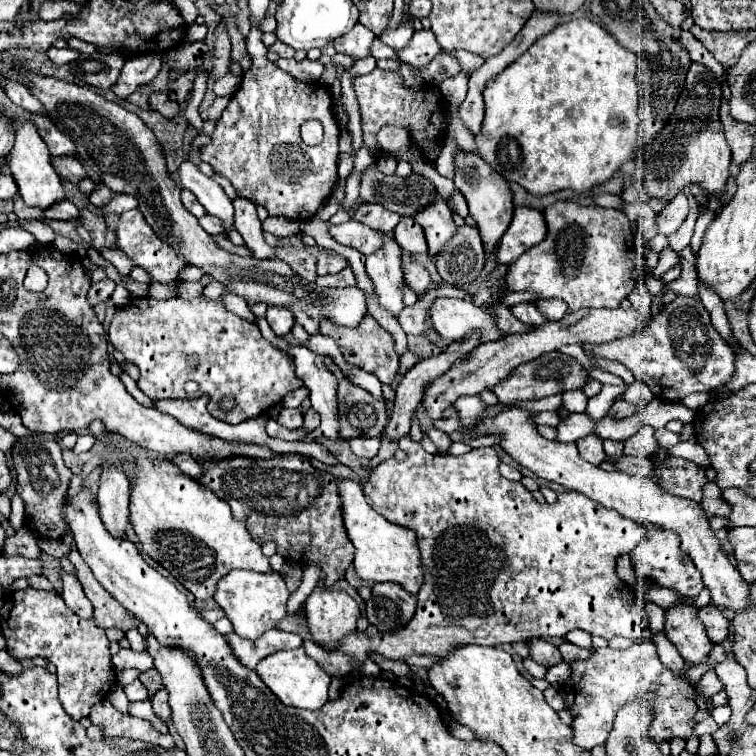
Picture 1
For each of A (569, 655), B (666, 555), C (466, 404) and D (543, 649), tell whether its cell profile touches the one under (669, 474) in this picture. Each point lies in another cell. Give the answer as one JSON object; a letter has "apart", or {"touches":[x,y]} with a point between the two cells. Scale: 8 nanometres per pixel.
{"A":"apart","B":"apart","C":{"touches":[672,493]},"D":"apart"}

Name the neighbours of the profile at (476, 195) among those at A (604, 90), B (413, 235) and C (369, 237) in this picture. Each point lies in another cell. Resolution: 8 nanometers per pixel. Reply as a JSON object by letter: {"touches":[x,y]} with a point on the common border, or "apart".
{"A":{"touches":[492,167]},"B":"apart","C":"apart"}

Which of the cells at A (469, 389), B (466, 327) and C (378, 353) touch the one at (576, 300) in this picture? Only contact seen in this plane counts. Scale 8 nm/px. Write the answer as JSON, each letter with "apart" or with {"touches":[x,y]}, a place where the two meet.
{"A":{"touches":[592,308]},"B":"apart","C":"apart"}

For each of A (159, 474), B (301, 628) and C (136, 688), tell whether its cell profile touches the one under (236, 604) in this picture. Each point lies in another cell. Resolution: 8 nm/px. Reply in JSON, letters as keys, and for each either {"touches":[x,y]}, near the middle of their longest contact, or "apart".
{"A":{"touches":[242,569]},"B":{"touches":[280,619]},"C":"apart"}

